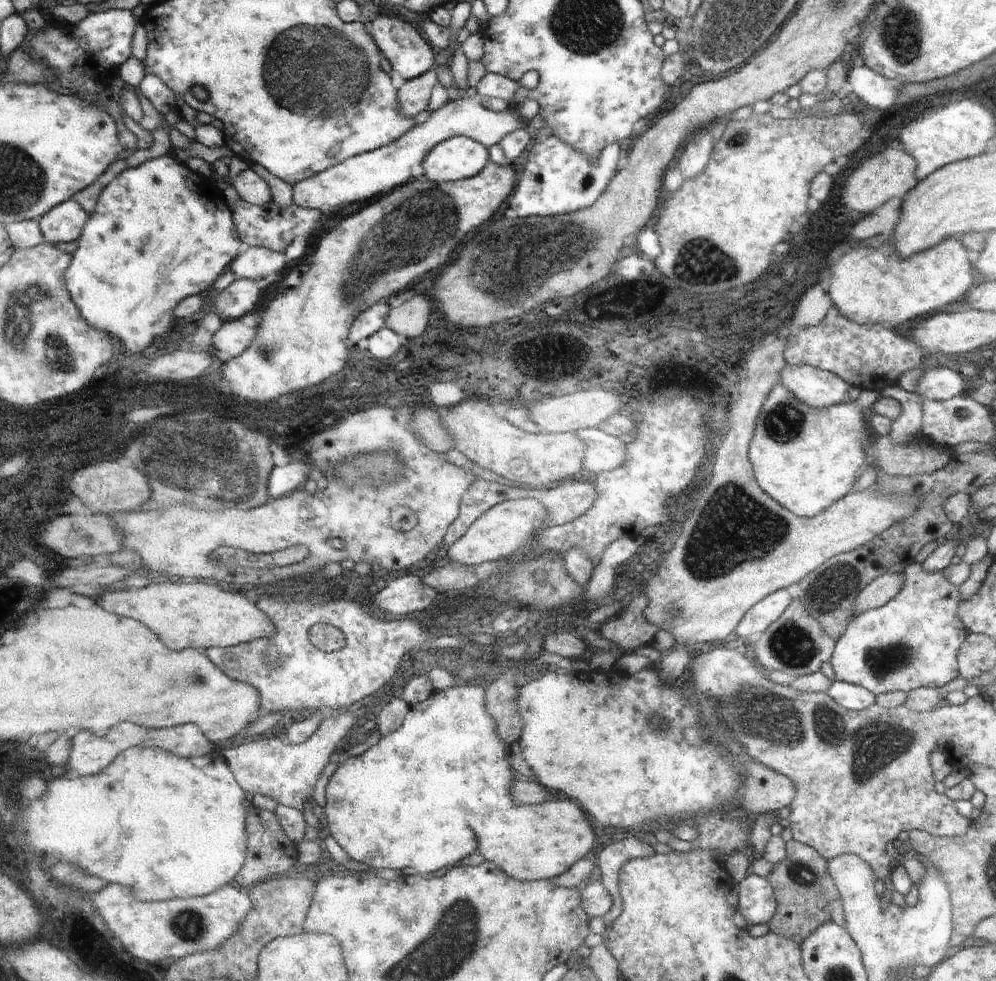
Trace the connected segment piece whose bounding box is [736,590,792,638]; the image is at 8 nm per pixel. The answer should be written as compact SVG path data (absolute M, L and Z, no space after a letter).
M788 590L774 592L772 596L768 596L768 600L760 600L760 604L756 604L756 608L752 608L752 612L748 612L748 616L740 620L740 624L736 627L736 634L740 638L762 635L775 620L783 615L789 607L790 600L792 596Z

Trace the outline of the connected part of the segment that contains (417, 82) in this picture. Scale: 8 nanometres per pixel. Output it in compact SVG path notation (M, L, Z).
M434 69L412 80L405 80L399 90L399 111L409 119L427 110L432 88L439 82Z

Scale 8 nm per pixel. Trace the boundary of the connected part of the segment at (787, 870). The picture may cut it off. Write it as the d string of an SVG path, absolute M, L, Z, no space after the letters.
M798 841L785 842L786 856L773 865L767 876L775 889L778 910L767 924L770 933L795 941L799 945L819 924L834 921L845 923L844 909L840 893L827 871L827 860L811 846Z

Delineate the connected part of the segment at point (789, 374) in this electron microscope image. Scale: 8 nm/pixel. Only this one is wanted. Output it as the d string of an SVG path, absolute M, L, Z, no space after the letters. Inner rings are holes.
M784 365L779 372L779 382L799 401L816 406L832 406L844 400L846 394L854 396L855 390L839 376L810 365Z

